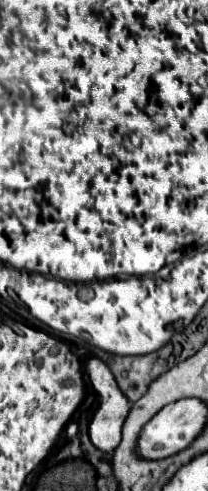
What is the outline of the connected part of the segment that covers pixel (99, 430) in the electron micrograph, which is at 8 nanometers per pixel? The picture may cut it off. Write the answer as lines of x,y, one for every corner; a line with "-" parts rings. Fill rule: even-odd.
91,357
85,365
93,389
99,393
101,403
89,425
89,437
103,453
113,453
121,443
121,429
129,415
131,401
121,391
111,369
97,357

